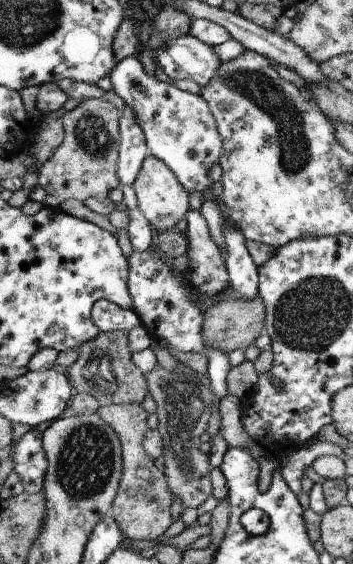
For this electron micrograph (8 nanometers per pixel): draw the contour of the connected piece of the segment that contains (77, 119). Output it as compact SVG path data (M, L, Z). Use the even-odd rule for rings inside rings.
M88 98L80 102L74 109L66 112L63 119L64 139L53 155L38 171L38 185L46 193L43 205L49 208L59 208L67 199L83 201L88 197L97 197L104 202L109 199L108 192L113 188L121 188L118 177L119 165L119 111L105 98Z

